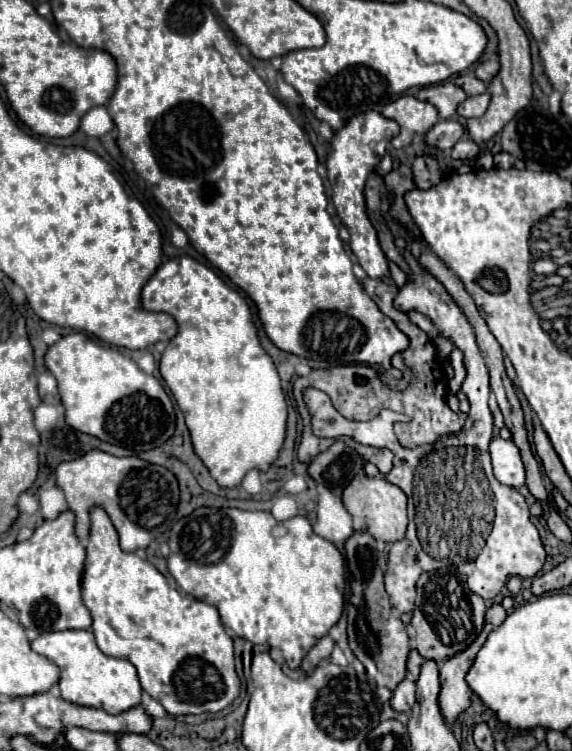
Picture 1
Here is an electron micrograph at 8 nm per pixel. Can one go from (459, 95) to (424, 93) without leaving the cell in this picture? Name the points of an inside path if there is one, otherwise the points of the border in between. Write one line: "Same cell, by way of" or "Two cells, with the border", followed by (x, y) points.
Same cell, by way of (450, 93)

